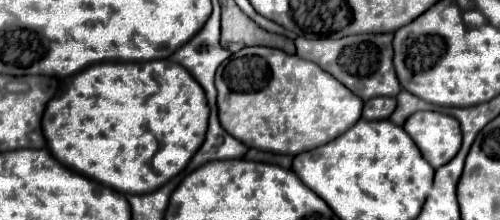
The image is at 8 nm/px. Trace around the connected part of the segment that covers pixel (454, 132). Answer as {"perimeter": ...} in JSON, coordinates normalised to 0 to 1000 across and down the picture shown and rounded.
{"perimeter":[[[832,509],[824,518],[808,591],[828,636],[848,727],[864,764],[896,745],[920,682],[924,600],[912,536],[884,509]]]}

